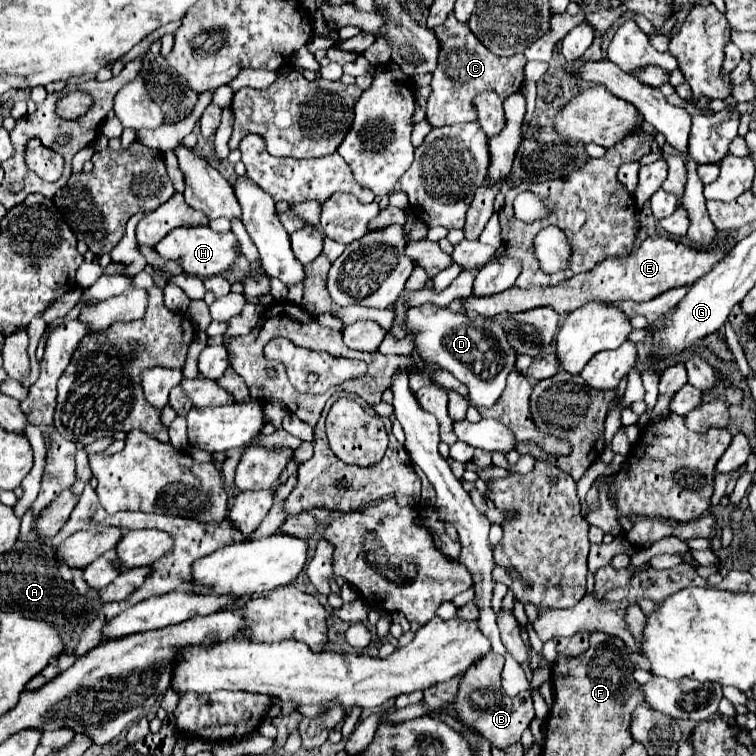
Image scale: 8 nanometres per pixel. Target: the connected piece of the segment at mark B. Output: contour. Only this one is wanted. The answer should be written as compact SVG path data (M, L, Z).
M490 653L488 659L482 659L480 663L472 665L460 679L456 701L444 709L444 711L448 711L448 715L454 715L456 719L470 723L492 743L492 747L498 747L498 749L506 749L508 745L518 743L522 731L534 719L530 691L524 691L518 697L504 695L502 685L500 685L502 669L504 669L504 657L496 655L496 653Z

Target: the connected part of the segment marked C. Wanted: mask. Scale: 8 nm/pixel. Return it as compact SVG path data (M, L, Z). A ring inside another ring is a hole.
M450 13L444 25L434 31L440 35L440 63L432 75L432 95L426 109L426 117L432 127L476 121L476 107L472 103L476 95L494 91L504 101L508 95L516 93L516 87L512 85L522 85L522 69L526 63L524 55L498 57L490 53L468 29L468 23L458 21L454 13Z

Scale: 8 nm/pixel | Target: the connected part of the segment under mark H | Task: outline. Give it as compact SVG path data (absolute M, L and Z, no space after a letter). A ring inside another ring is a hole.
M198 225L198 227L180 227L176 231L170 231L166 235L166 239L162 239L156 245L156 251L166 257L166 259L178 259L182 263L182 269L186 273L192 275L200 275L200 277L210 277L210 275L220 275L224 273L232 263L236 263L236 259L242 255L238 249L238 241L236 235L232 231L226 233L216 233L206 225Z

